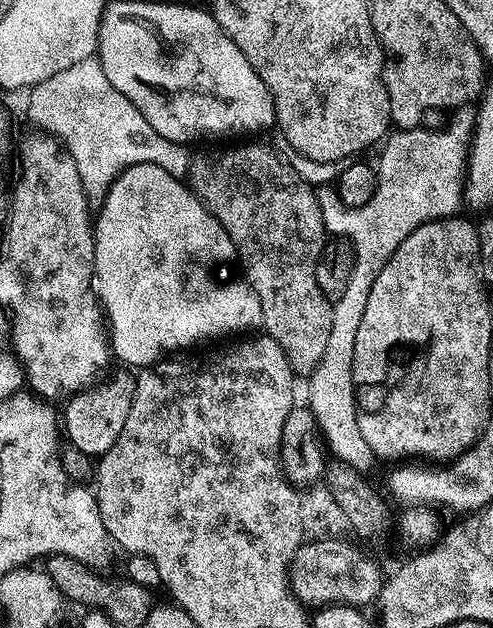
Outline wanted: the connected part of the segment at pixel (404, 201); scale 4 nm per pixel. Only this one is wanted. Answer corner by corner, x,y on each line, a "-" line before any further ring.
472,105
451,108
448,128
444,132
427,131
427,126
421,125
411,129
396,129
387,136
383,144
384,152
380,155
380,163
376,167
376,188
374,197
366,201
361,207
343,207
336,195
336,188
332,185
317,186
316,199
320,202
320,212
324,222
325,232
329,236
341,235
352,242
356,250
356,263
364,270
364,275
353,274
348,280
345,292
339,300
331,304
332,320
330,321
330,335
326,337
326,349
317,361
315,369
307,376
308,399
306,406
314,413
316,423
327,450
332,451
337,460
354,471
367,472
368,465
374,461
374,456
366,441
363,440
356,421
356,396
352,386
352,357
354,353
354,333
358,331
358,321
362,319
362,309
366,309
366,297
370,293
370,285
374,277
390,261
394,249
414,233
422,225
435,219
450,219
462,207
464,193
464,169
468,159
468,145
472,139
473,125
476,123
476,108

